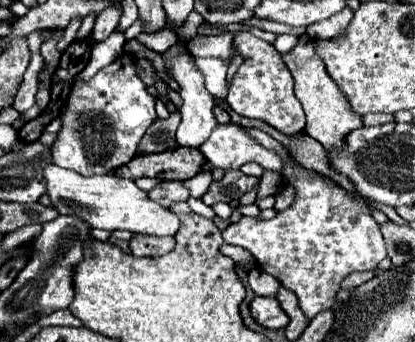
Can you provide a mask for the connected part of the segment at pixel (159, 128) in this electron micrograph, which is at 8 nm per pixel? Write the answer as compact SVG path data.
M172 112L166 120L156 118L150 128L146 130L146 136L138 144L138 154L156 154L156 152L166 152L174 150L176 144L176 128L180 124L180 112Z

